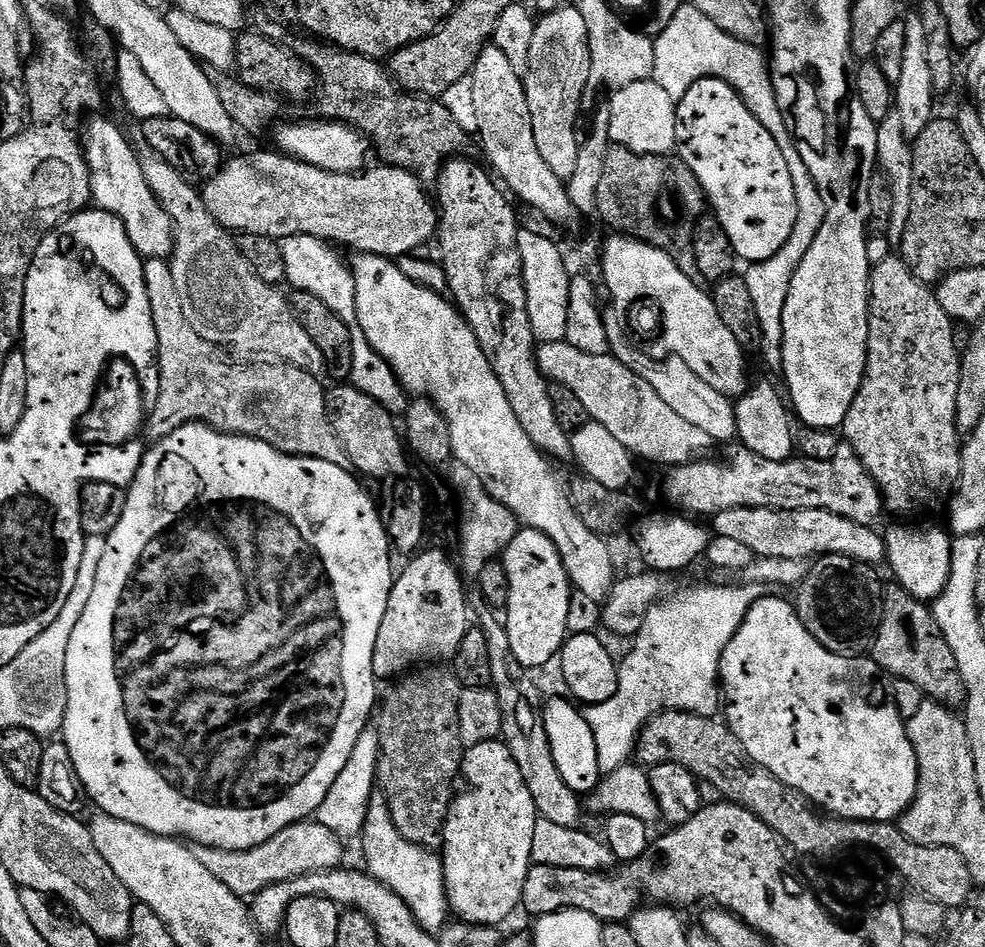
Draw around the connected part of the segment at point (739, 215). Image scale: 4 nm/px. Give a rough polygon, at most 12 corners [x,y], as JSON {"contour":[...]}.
{"contour":[[724,80],[676,106],[678,155],[741,261],[798,218],[778,142]]}

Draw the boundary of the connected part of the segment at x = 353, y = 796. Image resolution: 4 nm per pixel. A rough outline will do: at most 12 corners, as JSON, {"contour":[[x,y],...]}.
{"contour":[[364,729],[314,817],[359,837],[378,788],[380,730]]}

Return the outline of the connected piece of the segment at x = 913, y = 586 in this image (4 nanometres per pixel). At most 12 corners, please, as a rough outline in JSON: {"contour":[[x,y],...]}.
{"contour":[[896,524],[887,567],[914,598],[935,602],[950,578],[954,540]]}

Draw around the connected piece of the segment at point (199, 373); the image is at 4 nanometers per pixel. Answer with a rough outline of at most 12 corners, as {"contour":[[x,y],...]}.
{"contour":[[144,260],[160,351],[146,422],[249,436],[348,468],[320,376],[235,364]]}

